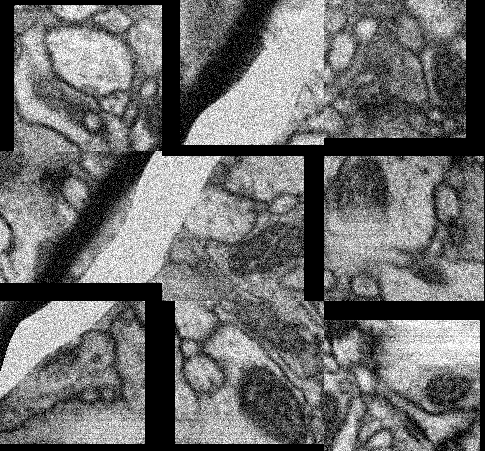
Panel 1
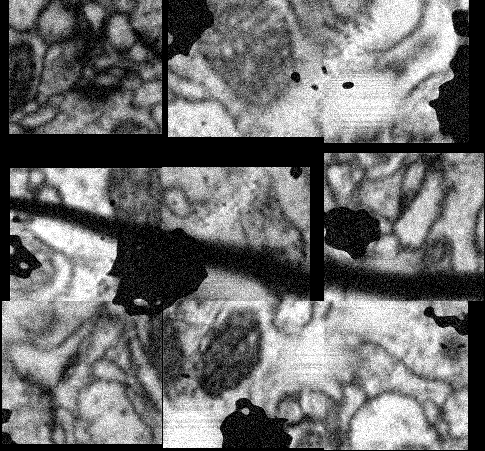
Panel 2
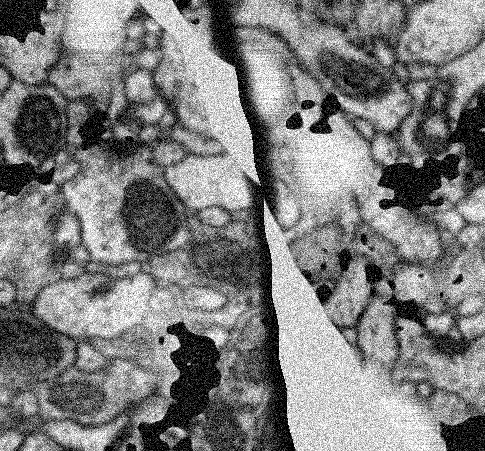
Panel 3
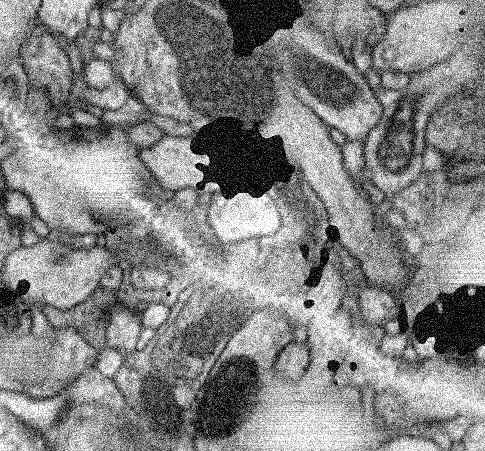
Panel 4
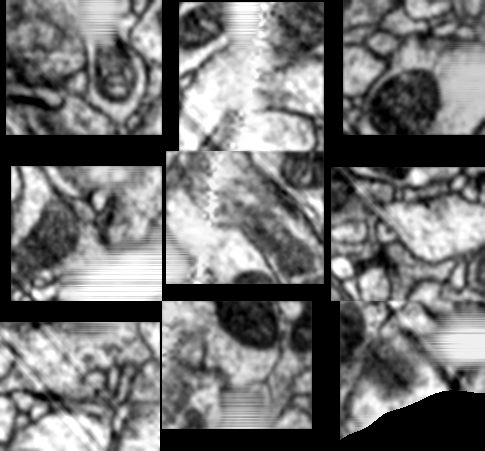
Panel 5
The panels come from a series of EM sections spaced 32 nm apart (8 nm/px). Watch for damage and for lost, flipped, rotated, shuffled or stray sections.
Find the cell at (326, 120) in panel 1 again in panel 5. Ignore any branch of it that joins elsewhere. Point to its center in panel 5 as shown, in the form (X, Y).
(381, 43)

